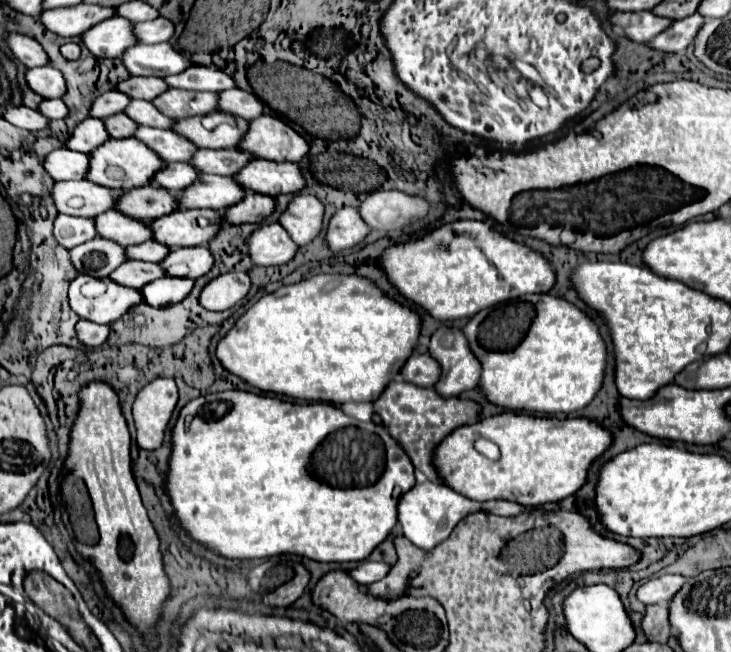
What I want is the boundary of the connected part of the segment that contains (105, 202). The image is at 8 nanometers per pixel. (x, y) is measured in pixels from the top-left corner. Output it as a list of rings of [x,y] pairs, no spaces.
[[[88,180],[78,182],[56,182],[52,188],[52,200],[60,214],[94,218],[114,206],[122,192],[114,192]]]

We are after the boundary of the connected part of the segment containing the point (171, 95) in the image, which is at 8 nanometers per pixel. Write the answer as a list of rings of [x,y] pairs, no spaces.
[[[168,90],[156,96],[152,102],[164,116],[172,120],[182,120],[188,116],[206,116],[214,110],[218,94],[212,92],[188,92],[188,90]]]

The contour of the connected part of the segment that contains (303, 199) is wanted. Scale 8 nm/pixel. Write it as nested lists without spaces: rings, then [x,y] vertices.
[[[296,194],[288,202],[288,208],[280,214],[278,222],[286,228],[286,232],[298,246],[304,246],[322,230],[322,216],[324,206],[316,196]]]

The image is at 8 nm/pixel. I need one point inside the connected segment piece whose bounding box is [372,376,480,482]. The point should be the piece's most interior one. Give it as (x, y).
(417, 418)

